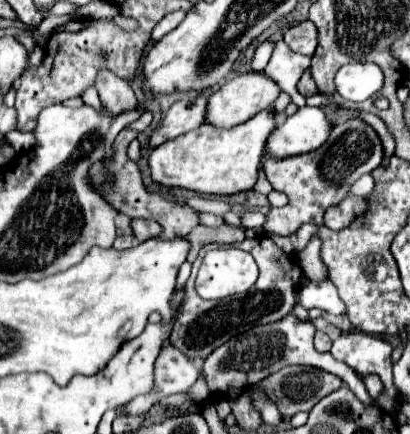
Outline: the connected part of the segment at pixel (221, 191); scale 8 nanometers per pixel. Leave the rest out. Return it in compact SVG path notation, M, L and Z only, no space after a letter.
M262 110L248 122L216 130L214 126L200 126L190 130L176 140L168 140L152 150L148 158L150 176L156 184L166 188L184 188L198 194L230 196L246 192L256 184L258 164L262 160L262 148L268 134L274 130L274 114Z

